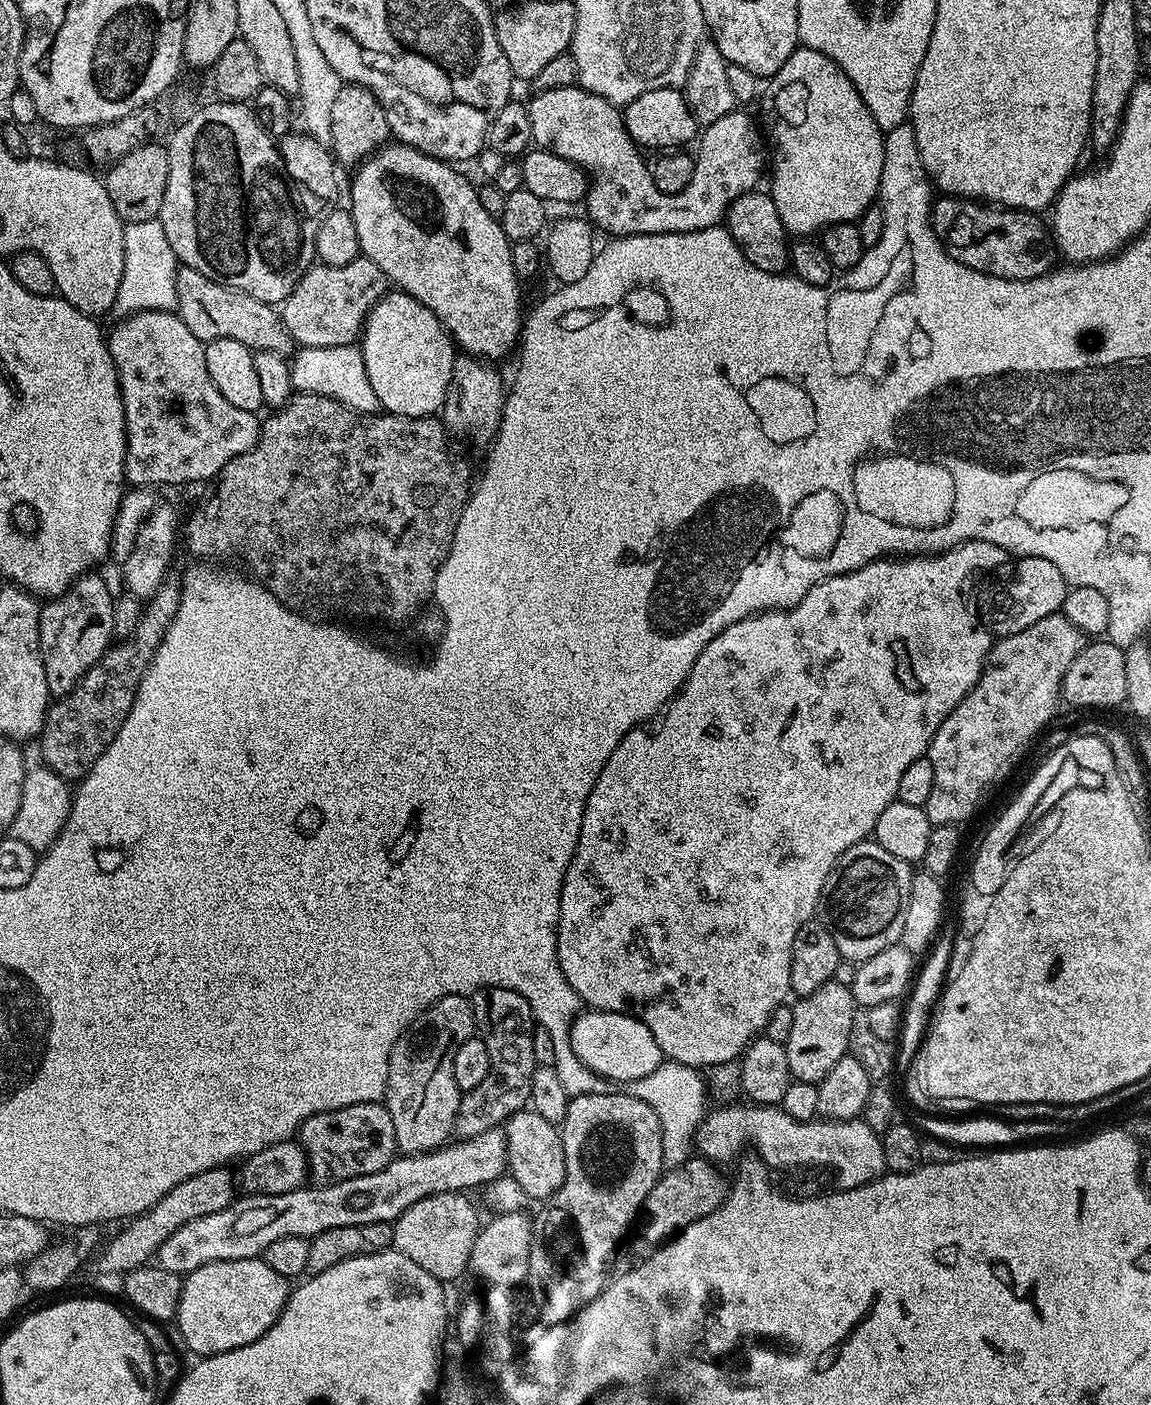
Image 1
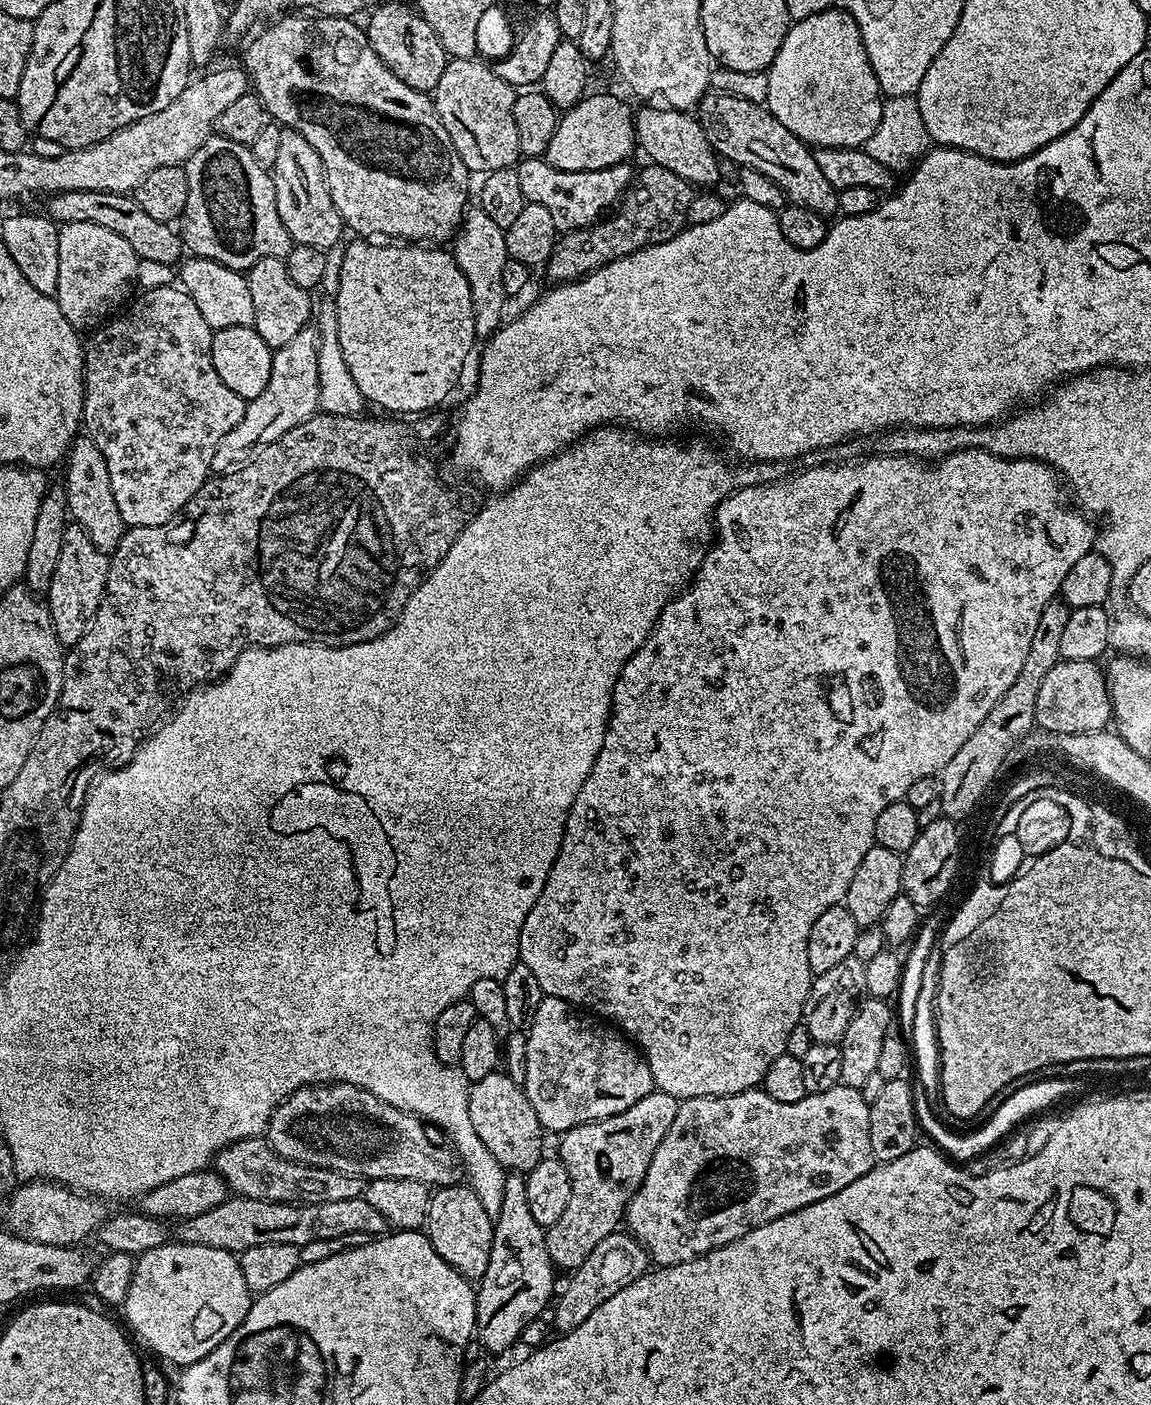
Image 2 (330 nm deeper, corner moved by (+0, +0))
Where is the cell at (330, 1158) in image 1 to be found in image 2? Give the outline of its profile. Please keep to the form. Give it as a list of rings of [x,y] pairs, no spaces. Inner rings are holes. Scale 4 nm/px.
[[[251,1136],[226,1146],[216,1155],[214,1170],[228,1183],[237,1196],[249,1196],[255,1200],[269,1200],[283,1204],[321,1204],[342,1202],[346,1198],[360,1196],[362,1184],[357,1177],[343,1176],[341,1172],[312,1168],[308,1164],[295,1164],[282,1158],[267,1139]]]

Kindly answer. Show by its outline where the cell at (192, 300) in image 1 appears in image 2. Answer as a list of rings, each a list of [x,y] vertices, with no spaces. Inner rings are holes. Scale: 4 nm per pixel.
[[[74,190],[73,192],[57,191],[48,200],[46,215],[49,220],[57,225],[70,222],[94,222],[98,226],[106,226],[126,238],[130,246],[134,246],[137,256],[141,260],[153,260],[154,262],[166,262],[173,266],[179,265],[182,260],[182,236],[176,232],[171,223],[150,218],[142,206],[131,195],[119,192],[87,192],[86,190]]]

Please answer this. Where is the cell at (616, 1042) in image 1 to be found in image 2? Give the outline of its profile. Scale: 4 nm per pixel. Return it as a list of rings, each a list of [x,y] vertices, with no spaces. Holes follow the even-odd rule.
[[[544,996],[526,1028],[526,1078],[522,1087],[548,1134],[563,1134],[579,1124],[622,1114],[656,1088],[648,1061],[629,1037],[579,1014],[584,1015],[562,998]]]

